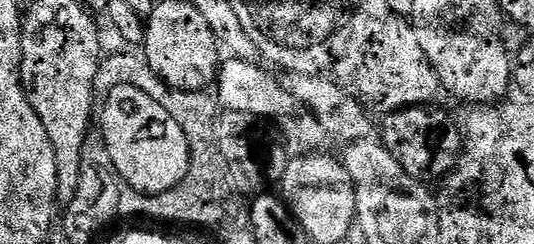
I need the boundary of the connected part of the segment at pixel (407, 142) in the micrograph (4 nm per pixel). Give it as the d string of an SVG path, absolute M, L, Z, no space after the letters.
M430 105L406 107L403 111L391 111L381 116L382 146L392 153L392 157L396 157L396 161L400 161L400 169L404 169L404 173L419 181L441 180L449 175L462 154L464 140L459 124L454 124L444 112L434 109Z

